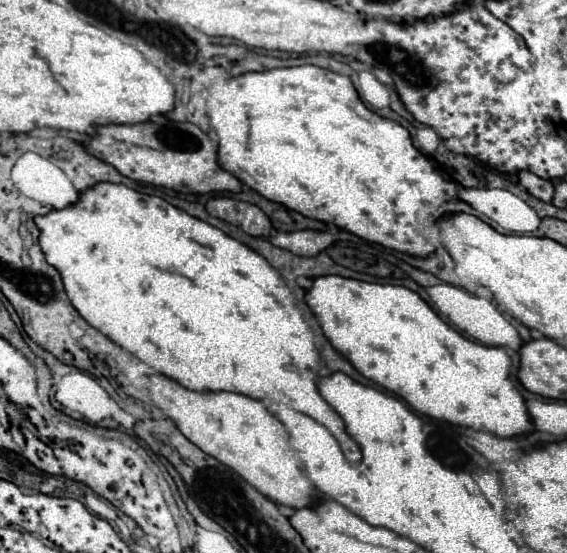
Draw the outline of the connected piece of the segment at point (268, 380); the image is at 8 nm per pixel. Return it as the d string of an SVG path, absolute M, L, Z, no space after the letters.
M102 182L102 186L94 186L94 190L86 190L84 194L80 194L80 200L74 206L68 206L64 210L52 210L46 216L36 216L36 224L42 230L40 246L46 254L46 260L62 274L62 282L64 282L64 288L66 288L66 294L68 294L72 306L98 332L108 336L112 342L116 342L118 346L122 346L130 354L138 356L138 360L152 366L158 374L176 380L178 384L182 384L188 390L196 390L196 392L236 392L236 394L244 394L244 396L254 398L254 400L264 400L264 398L278 400L280 404L284 404L284 406L288 406L296 412L302 412L302 414L314 418L316 422L320 422L322 426L326 426L334 434L334 438L338 438L340 448L350 462L360 462L362 460L362 450L354 442L354 438L348 436L344 420L340 418L340 414L336 410L332 410L332 406L318 392L320 352L316 348L312 328L308 326L302 312L298 310L298 306L294 302L294 296L292 296L292 290L278 276L274 266L268 264L268 260L264 260L260 254L256 254L254 250L250 250L242 242L230 238L222 230L186 214L184 210L174 208L166 200L162 200L158 196L140 194L140 192L136 192L136 190L132 190L124 184L114 186L114 184L108 184L108 182L104 184Z

